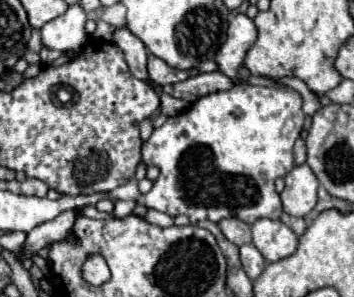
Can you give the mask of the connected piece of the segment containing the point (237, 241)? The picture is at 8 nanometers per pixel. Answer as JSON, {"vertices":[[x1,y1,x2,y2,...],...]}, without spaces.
{"vertices":[[230,217,230,219,222,219,218,223,218,227,222,229,224,237,228,241,232,241,234,245,244,245,244,243,250,243,252,237,250,237,250,225,246,225,244,221,236,219,236,217]]}

